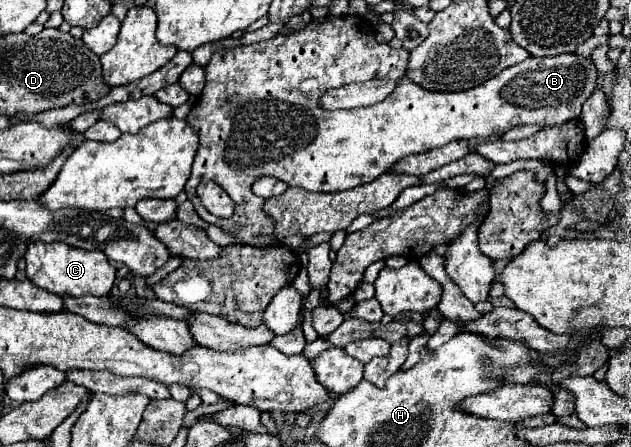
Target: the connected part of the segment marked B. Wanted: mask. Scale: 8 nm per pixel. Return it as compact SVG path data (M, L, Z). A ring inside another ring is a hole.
M324 16L324 18L318 18L318 20L312 20L306 28L298 30L298 32L290 32L290 34L280 34L280 36L274 36L266 42L260 42L260 44L250 44L250 46L236 46L236 48L218 48L208 66L204 68L206 70L206 88L200 96L200 100L196 102L196 106L190 110L188 114L188 124L194 126L194 130L198 132L200 136L200 148L196 152L196 162L192 166L192 176L188 178L186 182L186 194L188 194L188 200L194 204L194 210L198 212L198 216L204 220L204 222L210 222L219 226L236 236L236 238L242 238L246 244L252 244L252 246L274 246L278 240L272 238L272 232L274 230L274 221L264 211L264 199L259 196L255 196L252 192L252 184L256 182L256 178L262 178L262 176L274 176L282 182L286 182L288 186L300 186L308 192L340 192L340 190L350 190L350 188L356 188L356 186L362 186L362 184L368 184L372 180L376 180L380 174L388 172L398 160L402 160L404 156L408 154L420 154L420 152L428 152L436 146L444 146L452 140L472 140L472 138L490 138L490 136L502 136L504 132L508 132L510 128L514 126L520 126L520 124L544 124L544 126L558 126L562 122L568 122L568 120L576 120L580 116L580 108L582 104L588 100L588 96L598 88L596 86L596 78L598 78L598 70L596 66L592 64L590 58L580 58L576 54L558 54L558 56L550 56L550 58L534 58L534 56L528 56L524 62L516 64L516 66L510 66L506 68L504 72L500 72L498 76L494 76L492 80L472 88L472 90L464 90L464 92L428 92L424 88L420 88L418 84L412 84L412 80L404 80L404 72L406 72L406 64L408 64L408 50L400 48L392 48L388 44L380 44L374 40L374 26L362 18L362 16ZM372 78L390 78L390 80L400 80L398 86L394 88L394 92L374 104L374 106L368 106L368 108L352 108L352 110L336 110L336 112L330 112L330 110L322 110L318 108L318 100L320 96L330 90L330 88L336 88L336 86L346 86L346 84L352 84L352 82L366 82L366 80L372 80ZM206 180L212 180L216 184L220 184L224 188L224 192L232 198L234 202L234 214L232 218L222 220L212 214L210 214L196 195L196 186L200 182L206 182Z

